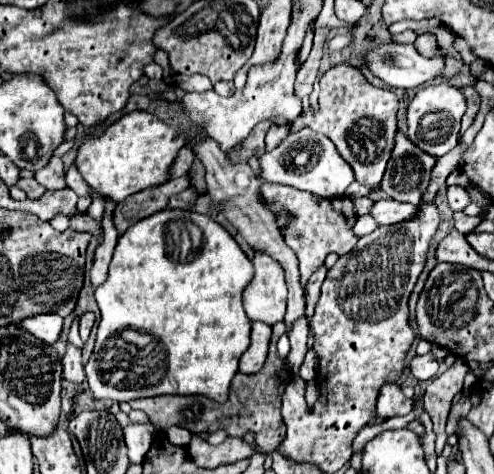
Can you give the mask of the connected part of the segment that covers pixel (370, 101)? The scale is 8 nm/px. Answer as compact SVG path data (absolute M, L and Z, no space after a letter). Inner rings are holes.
M341 64L337 68L327 70L321 76L321 92L319 92L319 108L309 108L301 116L297 116L289 132L299 132L301 128L311 128L331 138L337 146L339 154L349 162L355 172L355 180L367 186L379 186L387 162L391 158L391 148L395 146L397 132L397 110L399 98L391 90L375 88L365 80L359 68L349 64Z

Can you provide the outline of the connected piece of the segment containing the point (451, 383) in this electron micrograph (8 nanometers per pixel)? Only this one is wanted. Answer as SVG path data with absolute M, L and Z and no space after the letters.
M457 358L455 364L435 380L427 384L427 392L423 398L423 406L429 412L433 420L433 430L437 434L437 454L441 454L443 446L447 444L447 434L445 434L445 422L447 414L451 410L451 400L457 392L463 388L463 378L467 372L467 362Z

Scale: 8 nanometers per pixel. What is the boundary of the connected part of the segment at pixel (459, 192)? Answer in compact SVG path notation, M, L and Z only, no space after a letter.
M449 186L447 200L449 200L451 210L455 210L455 212L461 212L461 210L467 208L467 204L471 204L471 198L469 198L467 190L461 188L461 186Z

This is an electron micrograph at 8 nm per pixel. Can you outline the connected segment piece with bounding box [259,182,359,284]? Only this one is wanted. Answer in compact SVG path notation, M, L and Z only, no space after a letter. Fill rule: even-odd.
M261 184L259 188L263 202L269 206L269 210L275 214L277 218L277 226L279 232L283 236L283 240L287 242L287 246L297 254L299 258L299 270L301 270L301 284L305 284L309 280L309 276L321 268L321 264L325 262L327 254L335 252L339 256L347 254L349 250L355 248L357 244L357 236L353 232L355 220L357 220L357 212L353 208L351 198L341 196L341 198L315 198L309 192L291 188L291 186L283 186L283 184ZM283 212L293 212L293 220L283 226Z

